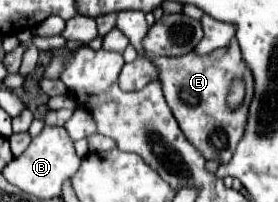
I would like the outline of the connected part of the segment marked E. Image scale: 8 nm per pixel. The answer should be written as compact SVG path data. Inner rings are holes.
M233 39L227 47L215 49L207 55L197 55L191 51L183 57L153 57L149 61L153 61L153 65L159 69L163 95L185 137L203 153L205 159L219 163L231 159L243 135L247 105L254 95L254 79L241 59L237 39ZM235 79L245 81L245 99L237 109L231 109L227 97Z

